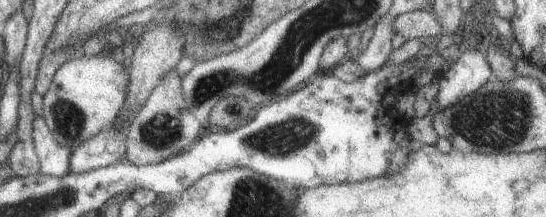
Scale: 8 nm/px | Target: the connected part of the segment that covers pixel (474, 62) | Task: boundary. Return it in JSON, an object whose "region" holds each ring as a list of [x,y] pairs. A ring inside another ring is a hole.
{"region":[[[462,50],[460,58],[449,67],[448,71],[444,71],[439,75],[439,88],[437,95],[437,103],[439,105],[438,111],[456,105],[464,96],[474,93],[480,89],[486,82],[494,77],[488,60],[478,50]]]}

